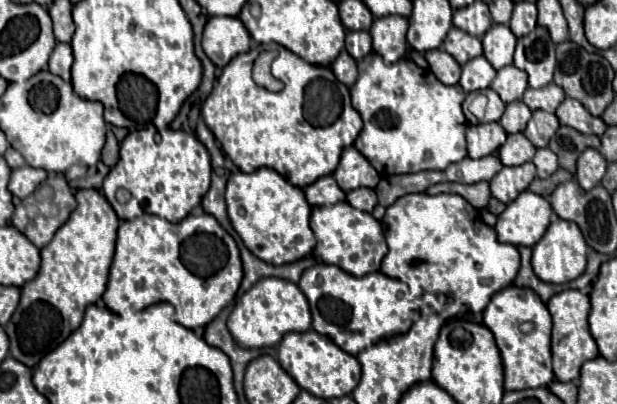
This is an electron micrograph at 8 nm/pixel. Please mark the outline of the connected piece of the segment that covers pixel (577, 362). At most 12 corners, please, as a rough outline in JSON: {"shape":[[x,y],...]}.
{"shape":[[566,289],[546,303],[558,381],[576,381],[598,357],[590,299]]}

